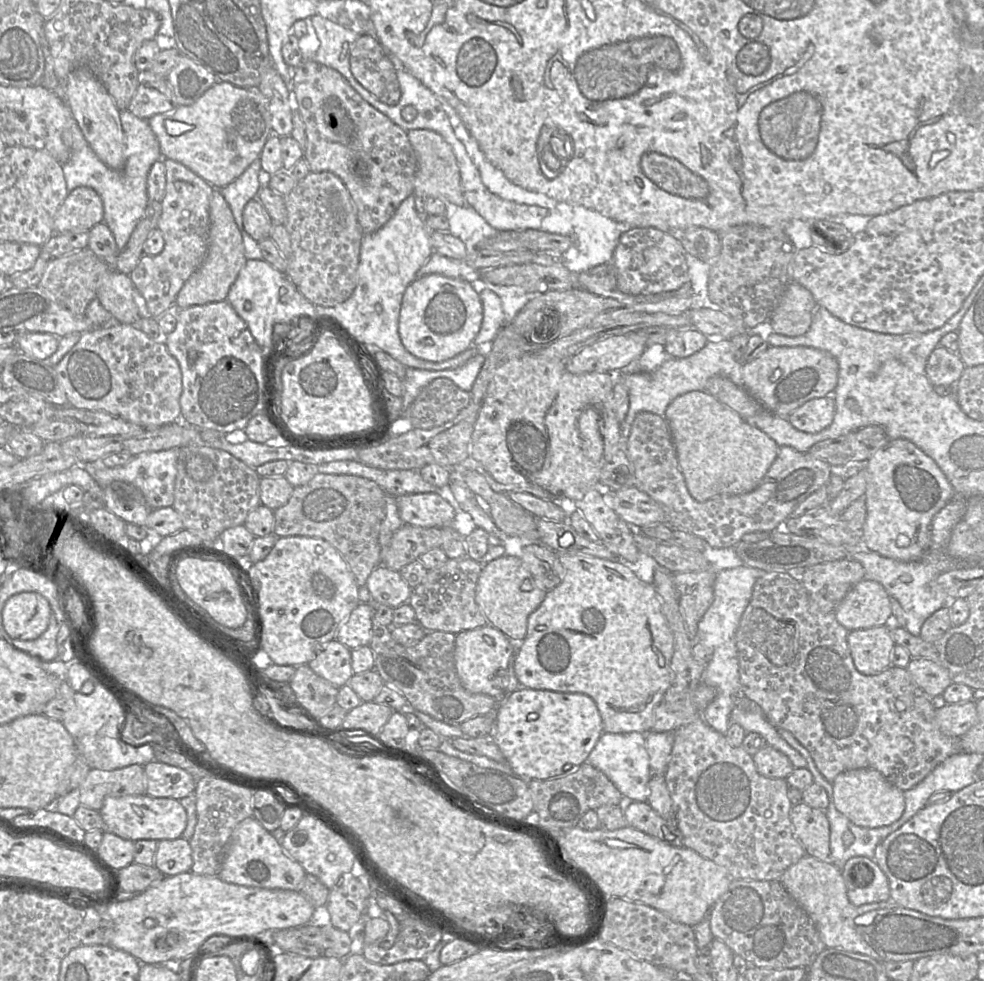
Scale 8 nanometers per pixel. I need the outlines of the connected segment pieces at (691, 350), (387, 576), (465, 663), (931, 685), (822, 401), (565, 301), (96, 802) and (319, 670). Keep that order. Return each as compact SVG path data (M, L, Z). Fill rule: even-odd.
M695 328L668 329L666 352L674 358L685 358L701 350L707 336Z
M382 565L372 571L366 586L371 593L374 605L386 605L393 609L407 603L412 592L412 588L402 578L399 571Z
M490 624L456 634L454 661L463 687L474 694L500 697L505 694L506 670L515 659L515 649L508 637Z
M912 658L906 669L916 685L930 698L941 696L952 683L949 671L929 659Z
M832 395L808 400L787 417L796 429L807 433L818 433L833 421L836 404Z
M575 287L568 290L552 290L538 295L533 295L528 302L511 322L515 332L523 336L527 346L536 343L530 342L530 334L534 328L534 316L539 311L549 309L555 310L559 316L558 329L563 329L565 335L569 335L576 330L589 326L603 326L613 322L620 316L633 312L644 313L667 313L677 314L688 311L691 308L691 297L670 297L657 303L636 303L634 305L626 305L611 297L603 297L595 295L587 290Z
M144 765L114 770L90 769L79 786L80 804L99 811L107 797L147 794Z
M333 639L324 645L308 665L320 677L337 688L348 683L352 677L351 649Z

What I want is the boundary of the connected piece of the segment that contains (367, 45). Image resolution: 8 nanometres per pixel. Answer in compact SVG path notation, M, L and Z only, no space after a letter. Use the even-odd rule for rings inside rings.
M361 34L351 50L350 70L355 79L374 97L387 105L396 105L401 90L394 58L372 34Z

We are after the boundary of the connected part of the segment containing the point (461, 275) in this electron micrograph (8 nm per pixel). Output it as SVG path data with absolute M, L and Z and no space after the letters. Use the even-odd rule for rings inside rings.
M433 252L426 263L418 270L417 278L429 274L440 274L449 278L461 279L474 285L481 277L481 272L465 261L448 258L437 252Z

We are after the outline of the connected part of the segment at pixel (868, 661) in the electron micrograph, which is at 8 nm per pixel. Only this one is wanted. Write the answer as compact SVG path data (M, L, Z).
M888 626L853 630L847 641L856 669L864 675L876 675L890 667L896 645Z

